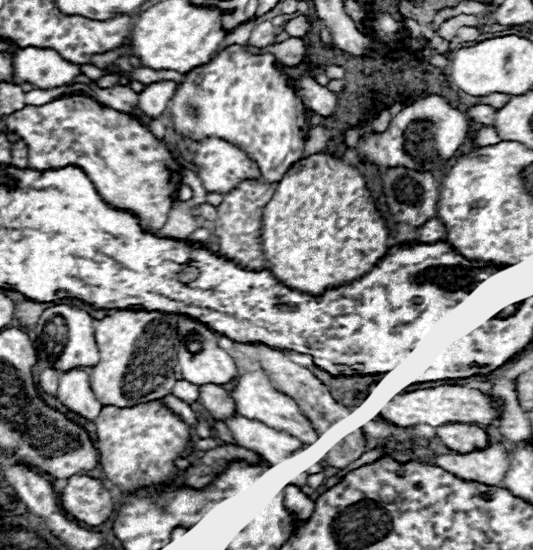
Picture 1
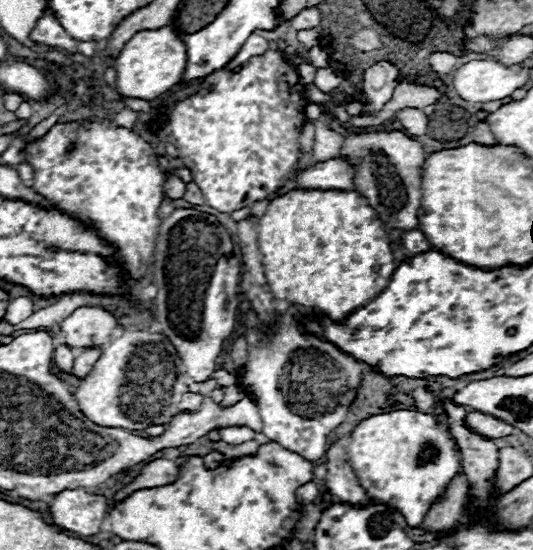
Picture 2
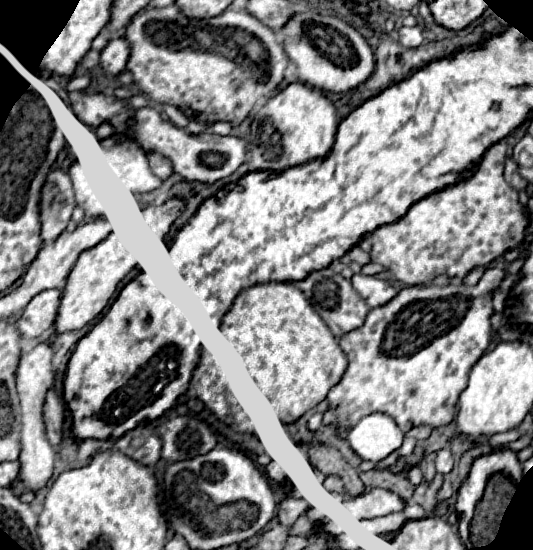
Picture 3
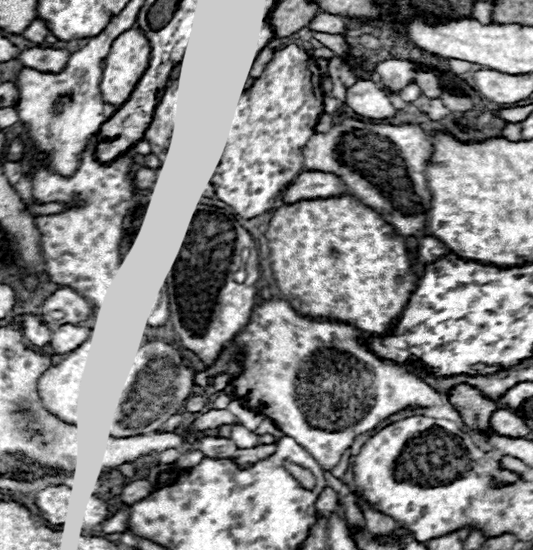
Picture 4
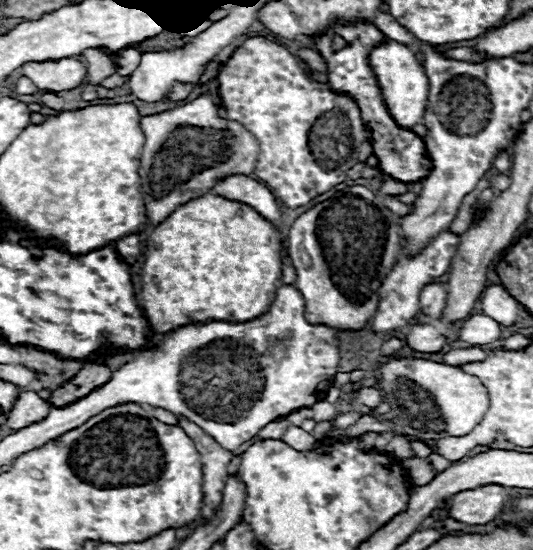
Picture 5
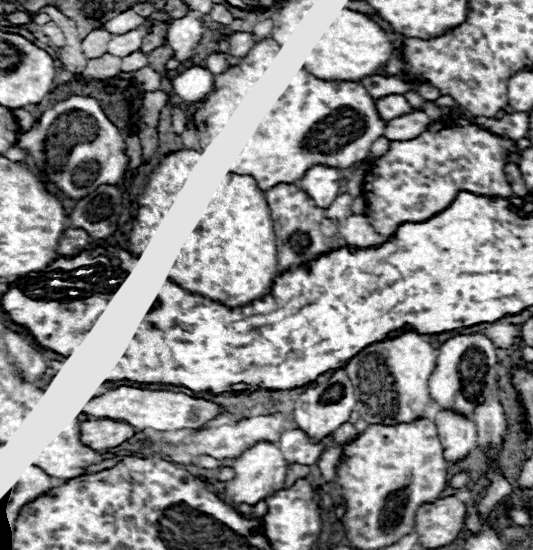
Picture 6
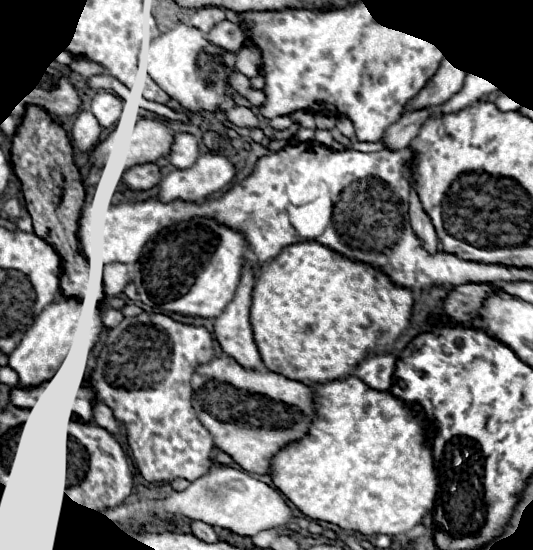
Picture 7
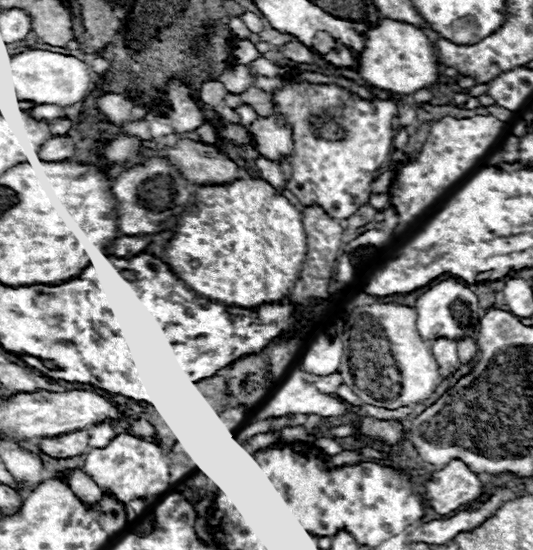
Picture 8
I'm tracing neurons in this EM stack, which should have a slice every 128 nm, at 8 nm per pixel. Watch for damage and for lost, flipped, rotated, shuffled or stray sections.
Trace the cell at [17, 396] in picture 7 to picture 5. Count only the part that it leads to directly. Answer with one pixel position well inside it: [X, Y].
[402, 155]

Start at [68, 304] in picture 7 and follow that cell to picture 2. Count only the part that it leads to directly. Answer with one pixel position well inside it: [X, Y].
[152, 62]

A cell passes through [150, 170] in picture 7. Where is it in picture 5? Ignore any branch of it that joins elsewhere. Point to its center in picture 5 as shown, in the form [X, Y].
[433, 297]

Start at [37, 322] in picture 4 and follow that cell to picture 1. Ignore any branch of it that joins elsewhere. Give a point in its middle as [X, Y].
[49, 379]

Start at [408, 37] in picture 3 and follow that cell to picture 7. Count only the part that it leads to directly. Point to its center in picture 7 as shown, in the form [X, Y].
[86, 132]

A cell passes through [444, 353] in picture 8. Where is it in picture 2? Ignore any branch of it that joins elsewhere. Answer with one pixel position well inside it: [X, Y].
[87, 359]

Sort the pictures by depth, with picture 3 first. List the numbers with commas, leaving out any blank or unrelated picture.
3, 6, 1, 8, 2, 4, 5, 7

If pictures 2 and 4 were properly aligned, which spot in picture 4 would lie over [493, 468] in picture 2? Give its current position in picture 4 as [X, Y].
[502, 471]

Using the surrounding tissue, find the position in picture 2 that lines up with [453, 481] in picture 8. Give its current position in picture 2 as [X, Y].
[87, 504]

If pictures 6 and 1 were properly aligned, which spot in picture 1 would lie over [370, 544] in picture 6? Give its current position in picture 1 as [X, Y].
[168, 515]

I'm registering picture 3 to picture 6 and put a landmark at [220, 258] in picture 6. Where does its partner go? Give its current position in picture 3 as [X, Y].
[256, 331]

